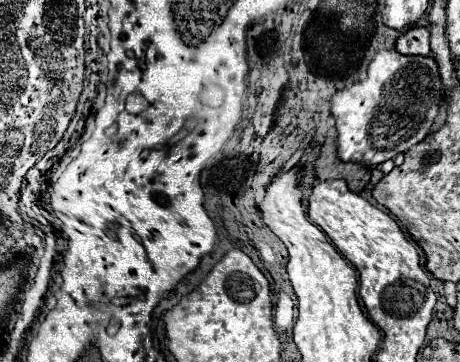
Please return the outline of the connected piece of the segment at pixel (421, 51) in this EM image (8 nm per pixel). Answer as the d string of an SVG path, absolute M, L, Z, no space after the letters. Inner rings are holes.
M412 27L396 43L396 51L404 55L430 55L430 29Z

